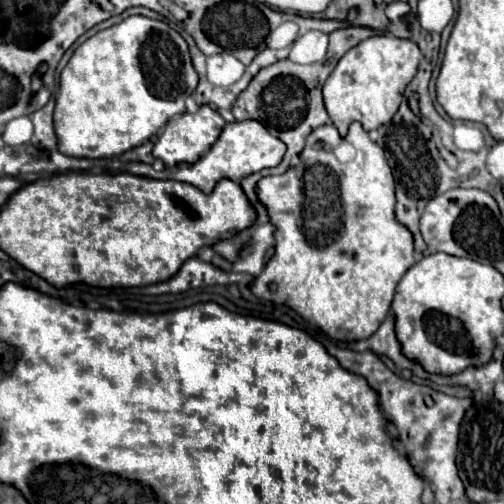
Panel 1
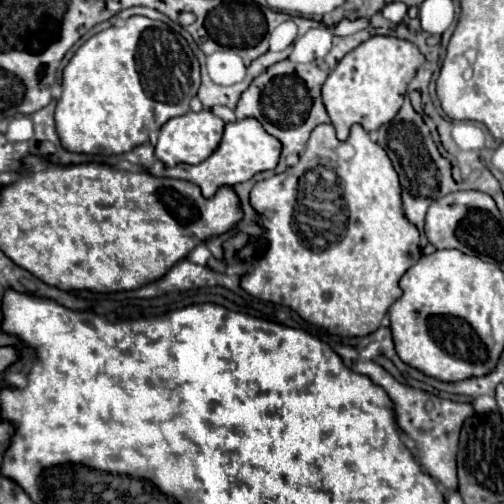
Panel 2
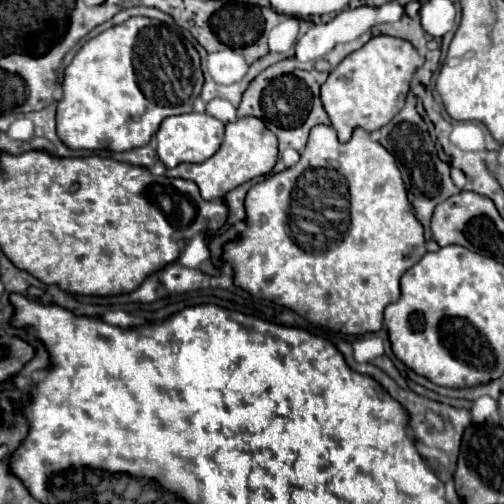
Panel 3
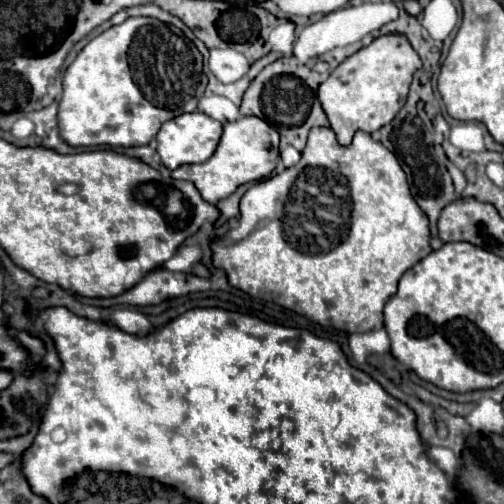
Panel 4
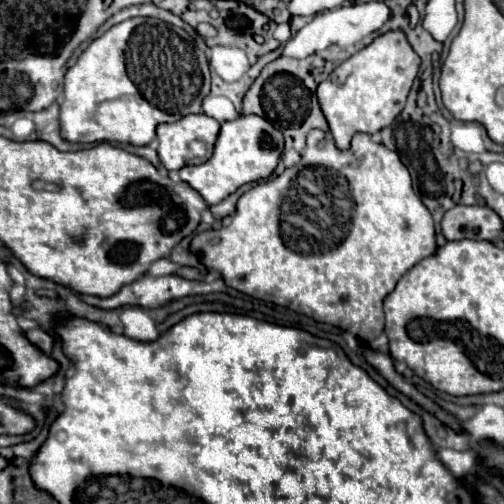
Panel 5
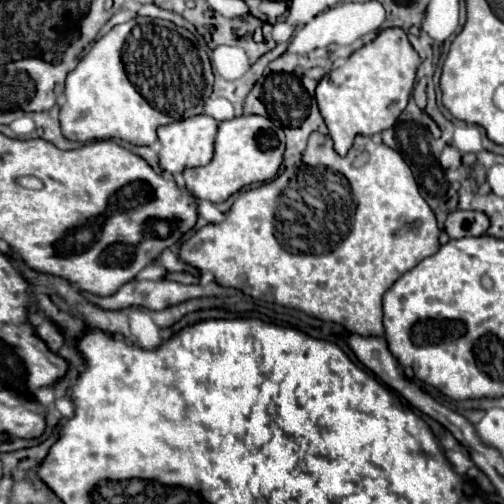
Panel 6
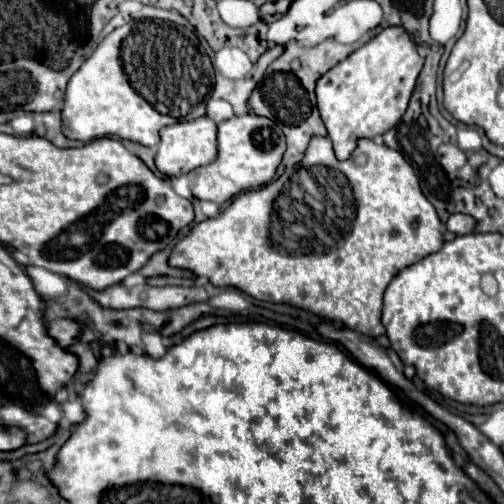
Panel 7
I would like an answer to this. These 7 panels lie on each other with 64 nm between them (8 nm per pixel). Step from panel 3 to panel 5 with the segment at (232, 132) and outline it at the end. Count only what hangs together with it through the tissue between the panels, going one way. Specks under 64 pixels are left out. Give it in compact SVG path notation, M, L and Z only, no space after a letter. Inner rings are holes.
M256 114L238 116L236 120L224 122L220 126L220 134L216 140L214 154L208 162L200 166L184 166L178 174L184 182L188 182L210 206L222 202L240 186L266 180L274 174L280 156L284 150L284 136L278 128L274 128L266 118Z

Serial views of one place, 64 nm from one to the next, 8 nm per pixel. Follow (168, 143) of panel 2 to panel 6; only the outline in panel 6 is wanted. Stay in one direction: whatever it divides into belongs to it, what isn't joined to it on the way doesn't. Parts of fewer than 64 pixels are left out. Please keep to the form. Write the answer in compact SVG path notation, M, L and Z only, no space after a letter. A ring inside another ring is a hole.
M206 114L192 116L188 120L180 120L180 122L172 122L172 124L160 126L158 128L160 168L170 172L170 174L178 174L178 172L184 172L186 168L206 166L212 160L212 156L214 156L216 126L218 126L218 122L212 116L206 116Z

